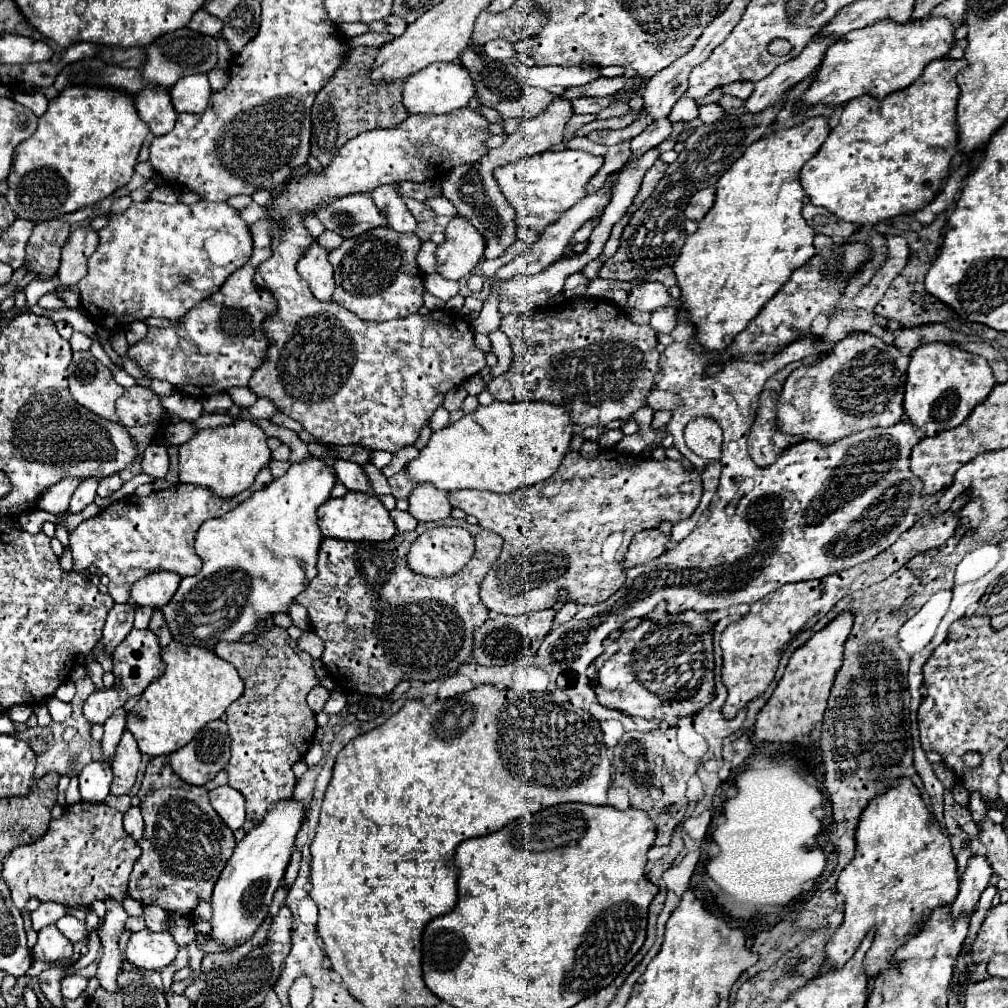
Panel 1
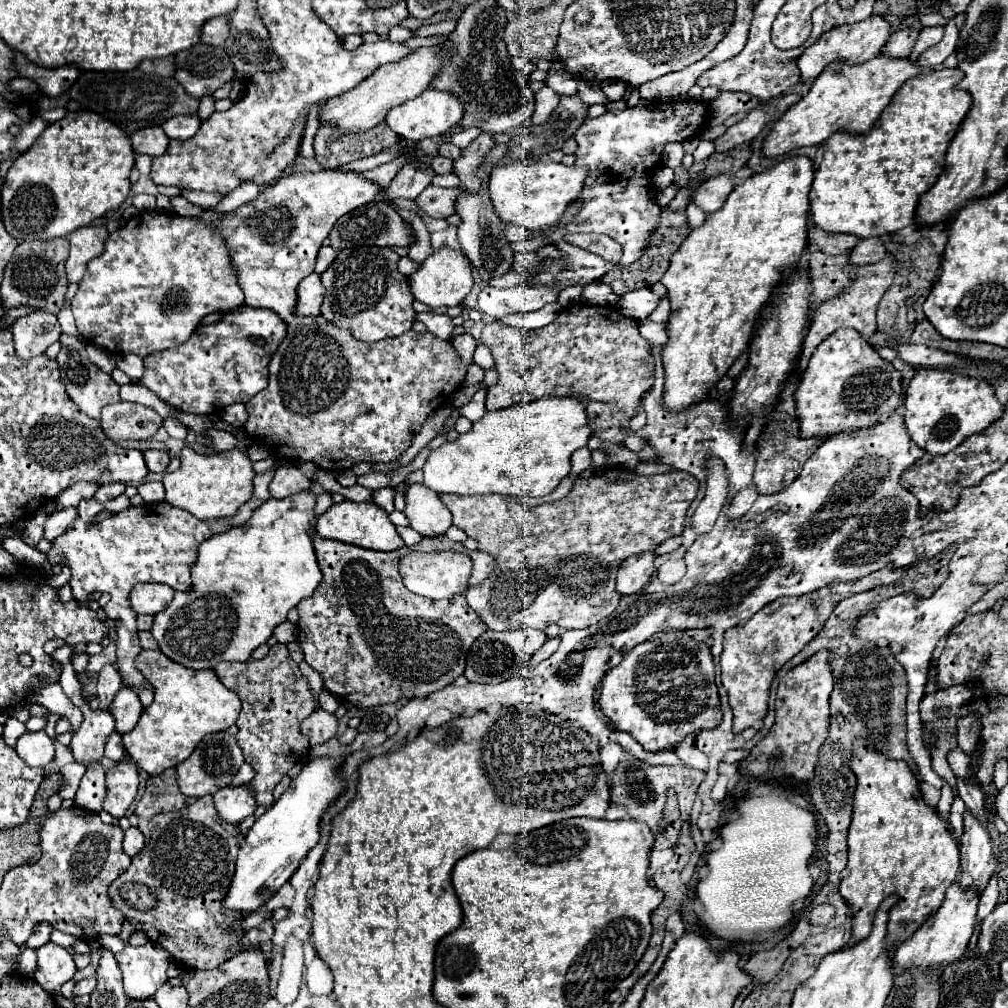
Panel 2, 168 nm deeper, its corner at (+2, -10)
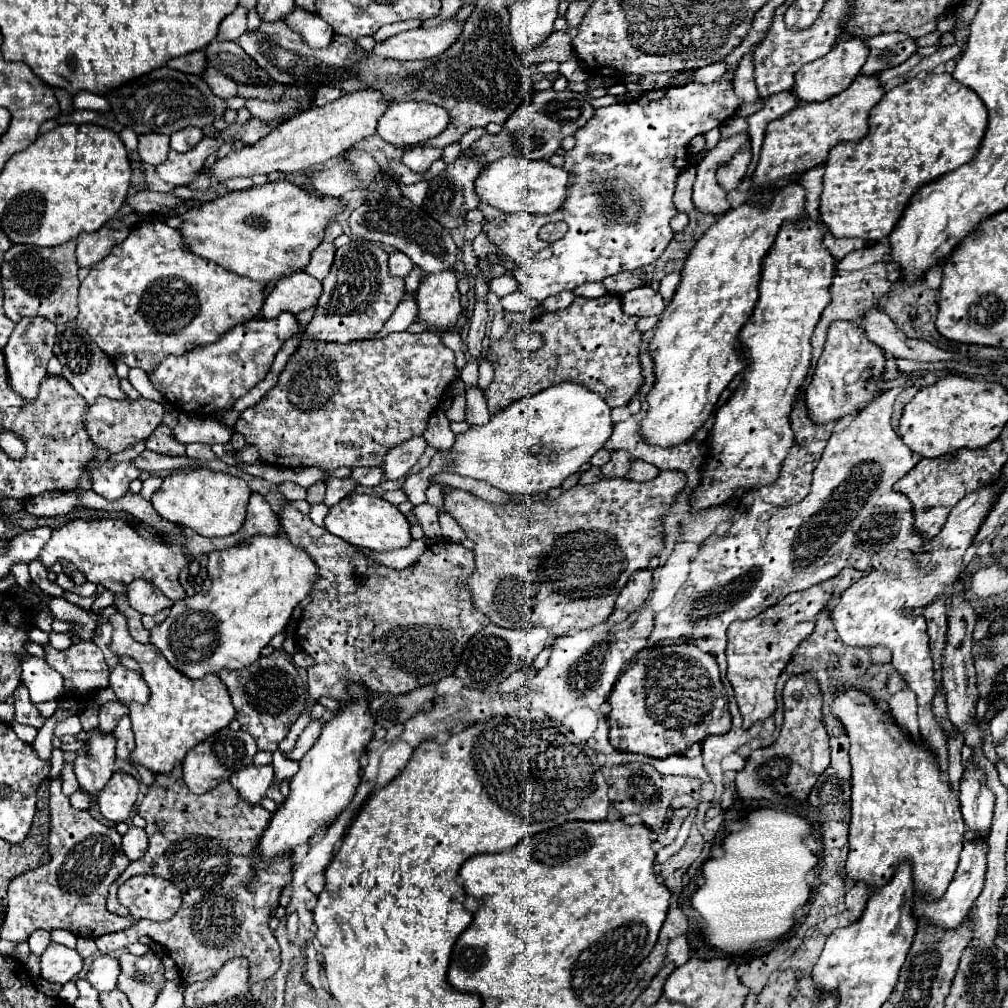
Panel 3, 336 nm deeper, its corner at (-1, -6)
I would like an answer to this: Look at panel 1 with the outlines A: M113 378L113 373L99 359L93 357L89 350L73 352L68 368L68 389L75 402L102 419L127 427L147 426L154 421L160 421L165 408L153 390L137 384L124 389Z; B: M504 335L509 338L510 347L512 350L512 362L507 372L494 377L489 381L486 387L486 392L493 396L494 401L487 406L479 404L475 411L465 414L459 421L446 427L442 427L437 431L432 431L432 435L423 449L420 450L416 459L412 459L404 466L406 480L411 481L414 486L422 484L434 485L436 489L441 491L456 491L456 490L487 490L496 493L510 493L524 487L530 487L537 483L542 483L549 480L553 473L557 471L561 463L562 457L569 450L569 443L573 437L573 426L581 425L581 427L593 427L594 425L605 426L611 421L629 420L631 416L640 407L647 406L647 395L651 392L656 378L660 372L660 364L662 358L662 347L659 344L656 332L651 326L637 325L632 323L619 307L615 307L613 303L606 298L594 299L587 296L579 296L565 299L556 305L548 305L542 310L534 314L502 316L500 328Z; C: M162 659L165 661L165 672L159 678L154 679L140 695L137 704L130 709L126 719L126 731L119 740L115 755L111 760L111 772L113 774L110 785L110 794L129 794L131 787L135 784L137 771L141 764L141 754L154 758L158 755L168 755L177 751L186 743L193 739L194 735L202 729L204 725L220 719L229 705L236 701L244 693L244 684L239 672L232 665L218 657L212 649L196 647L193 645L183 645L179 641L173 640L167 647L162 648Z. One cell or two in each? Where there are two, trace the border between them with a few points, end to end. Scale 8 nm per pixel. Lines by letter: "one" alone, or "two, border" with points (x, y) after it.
A: two, border (126, 389), (116, 399), (114, 405), (120, 422)
B: two, border (494, 400), (510, 402), (542, 400), (552, 402), (563, 407), (574, 424)
C: two, border (126, 730), (134, 737), (137, 748), (142, 753)

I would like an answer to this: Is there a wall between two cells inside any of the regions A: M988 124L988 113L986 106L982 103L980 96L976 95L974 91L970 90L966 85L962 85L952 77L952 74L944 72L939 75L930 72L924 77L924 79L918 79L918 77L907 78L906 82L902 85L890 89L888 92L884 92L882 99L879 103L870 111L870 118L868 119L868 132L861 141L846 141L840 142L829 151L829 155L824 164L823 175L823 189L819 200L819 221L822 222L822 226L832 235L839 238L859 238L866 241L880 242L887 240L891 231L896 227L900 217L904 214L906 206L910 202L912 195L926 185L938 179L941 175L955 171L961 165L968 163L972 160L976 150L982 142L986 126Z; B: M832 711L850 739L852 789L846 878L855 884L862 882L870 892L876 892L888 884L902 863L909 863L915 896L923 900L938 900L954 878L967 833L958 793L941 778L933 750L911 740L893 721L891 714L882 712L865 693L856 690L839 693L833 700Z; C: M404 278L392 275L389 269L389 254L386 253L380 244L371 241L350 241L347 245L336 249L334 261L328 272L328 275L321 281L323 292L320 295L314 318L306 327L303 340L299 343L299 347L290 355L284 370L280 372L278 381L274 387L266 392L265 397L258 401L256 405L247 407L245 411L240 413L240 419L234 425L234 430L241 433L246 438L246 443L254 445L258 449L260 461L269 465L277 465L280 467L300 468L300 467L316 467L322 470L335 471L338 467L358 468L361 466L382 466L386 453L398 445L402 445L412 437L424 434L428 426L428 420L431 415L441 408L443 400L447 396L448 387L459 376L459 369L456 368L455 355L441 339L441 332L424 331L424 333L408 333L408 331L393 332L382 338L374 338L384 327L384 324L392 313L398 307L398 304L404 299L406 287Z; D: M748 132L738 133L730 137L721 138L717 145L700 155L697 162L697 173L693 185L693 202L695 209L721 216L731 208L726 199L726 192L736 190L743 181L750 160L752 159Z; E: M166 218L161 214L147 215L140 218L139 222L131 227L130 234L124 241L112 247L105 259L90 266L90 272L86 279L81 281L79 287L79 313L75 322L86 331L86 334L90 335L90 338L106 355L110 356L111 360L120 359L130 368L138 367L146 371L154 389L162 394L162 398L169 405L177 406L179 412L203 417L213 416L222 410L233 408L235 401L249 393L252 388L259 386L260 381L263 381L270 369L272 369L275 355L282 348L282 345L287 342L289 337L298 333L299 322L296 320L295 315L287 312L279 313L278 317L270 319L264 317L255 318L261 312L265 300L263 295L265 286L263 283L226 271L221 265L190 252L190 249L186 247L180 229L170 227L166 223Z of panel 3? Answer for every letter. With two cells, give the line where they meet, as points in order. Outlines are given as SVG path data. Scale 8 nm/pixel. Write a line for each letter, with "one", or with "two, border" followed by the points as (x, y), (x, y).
A: one
B: one
C: two, border (373, 338), (350, 340), (348, 342), (317, 341), (311, 338), (303, 339)
D: two, border (748, 143), (715, 172), (716, 180), (725, 192)
E: two, border (254, 318), (232, 326), (214, 342), (190, 348), (182, 354), (168, 354), (147, 372)

